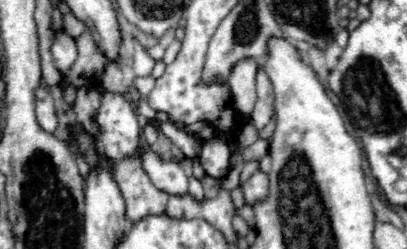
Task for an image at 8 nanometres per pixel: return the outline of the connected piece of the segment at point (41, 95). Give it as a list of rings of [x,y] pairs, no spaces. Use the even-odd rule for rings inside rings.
[[[44,86],[38,88],[36,92],[36,116],[38,116],[38,124],[54,134],[56,126],[58,126],[58,118],[56,118],[56,112],[54,112],[54,102],[52,102],[52,96],[48,94],[48,90]]]

